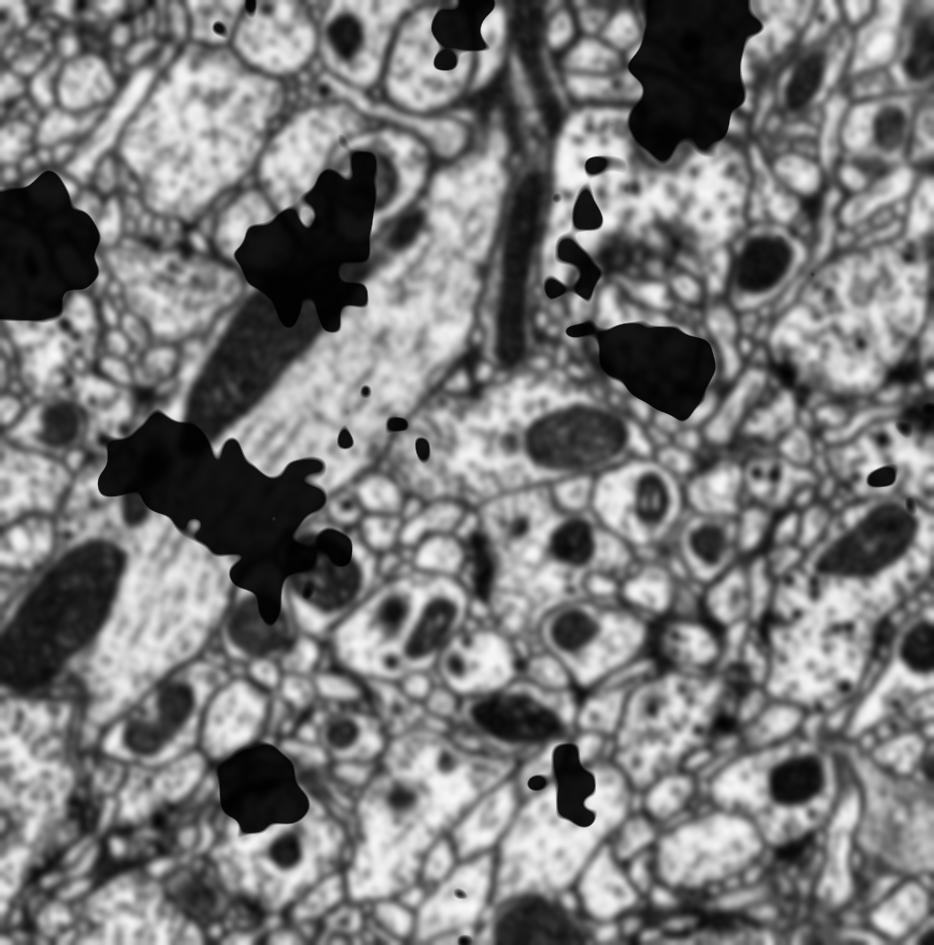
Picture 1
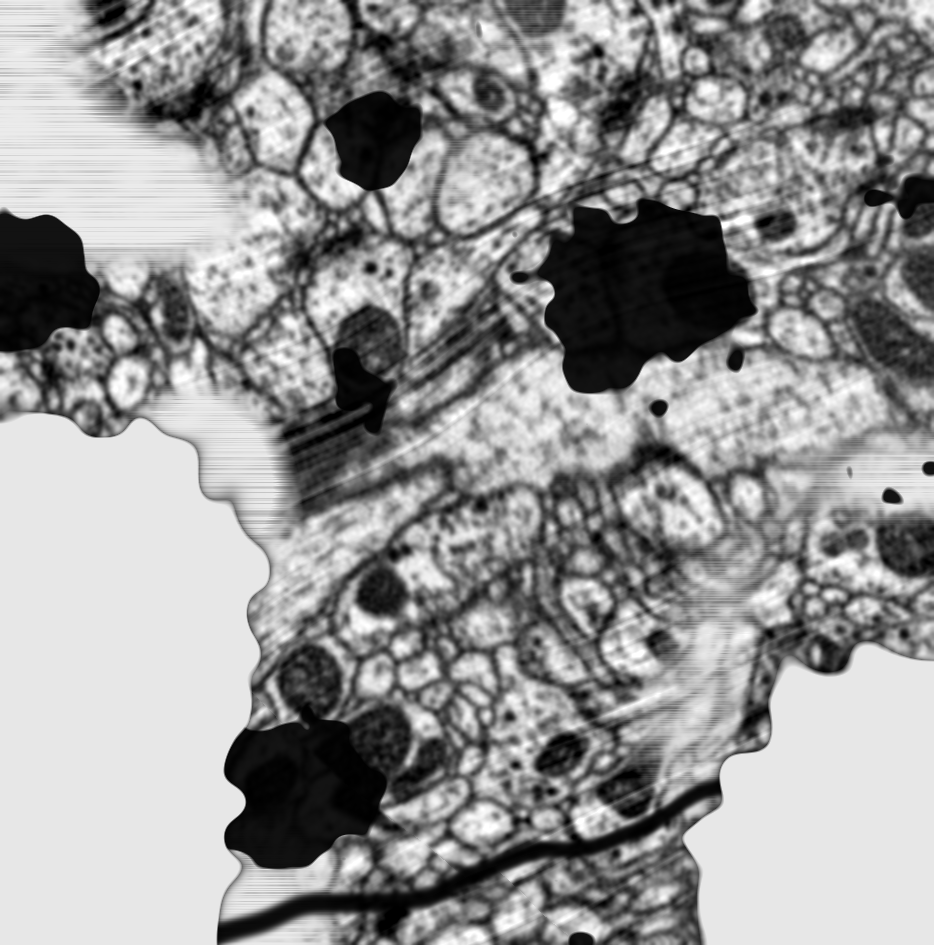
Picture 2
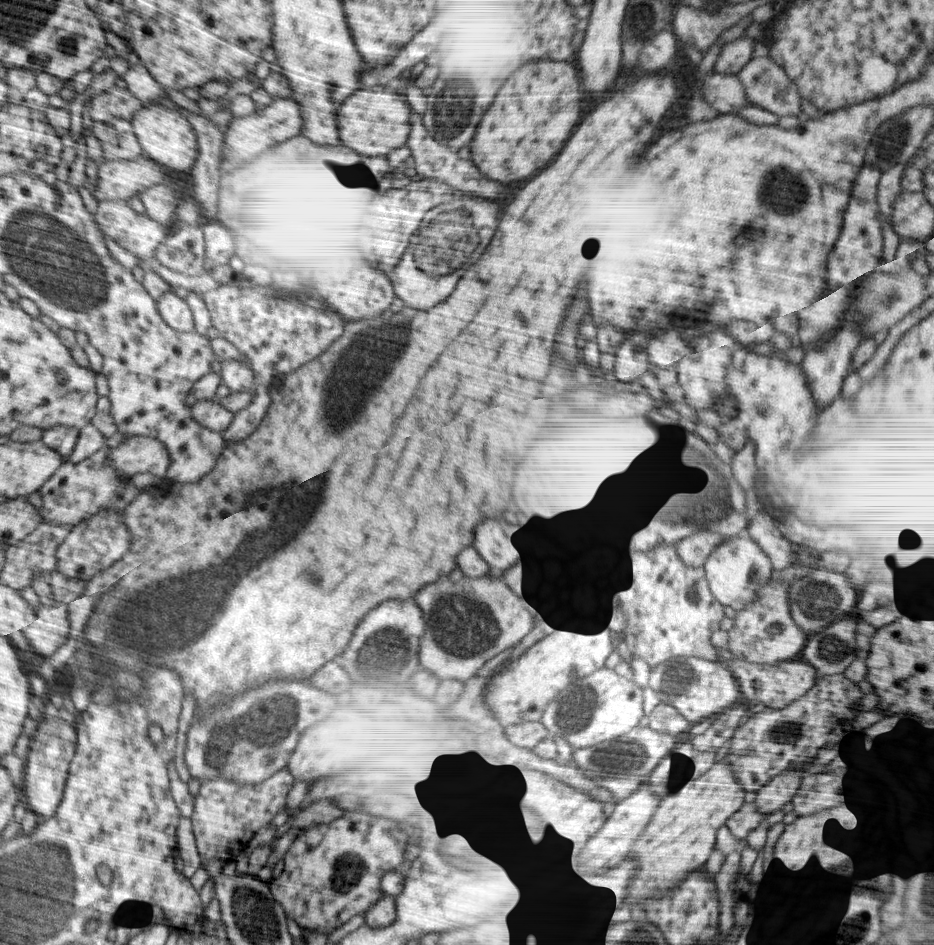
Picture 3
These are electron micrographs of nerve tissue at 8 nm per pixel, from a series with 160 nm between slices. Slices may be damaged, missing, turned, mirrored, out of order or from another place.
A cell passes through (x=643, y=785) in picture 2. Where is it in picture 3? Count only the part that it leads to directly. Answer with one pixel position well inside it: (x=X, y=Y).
(x=702, y=690)

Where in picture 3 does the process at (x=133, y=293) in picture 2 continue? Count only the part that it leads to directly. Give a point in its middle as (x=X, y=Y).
(x=134, y=231)

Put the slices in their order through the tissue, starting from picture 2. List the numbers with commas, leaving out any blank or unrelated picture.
2, 1, 3

